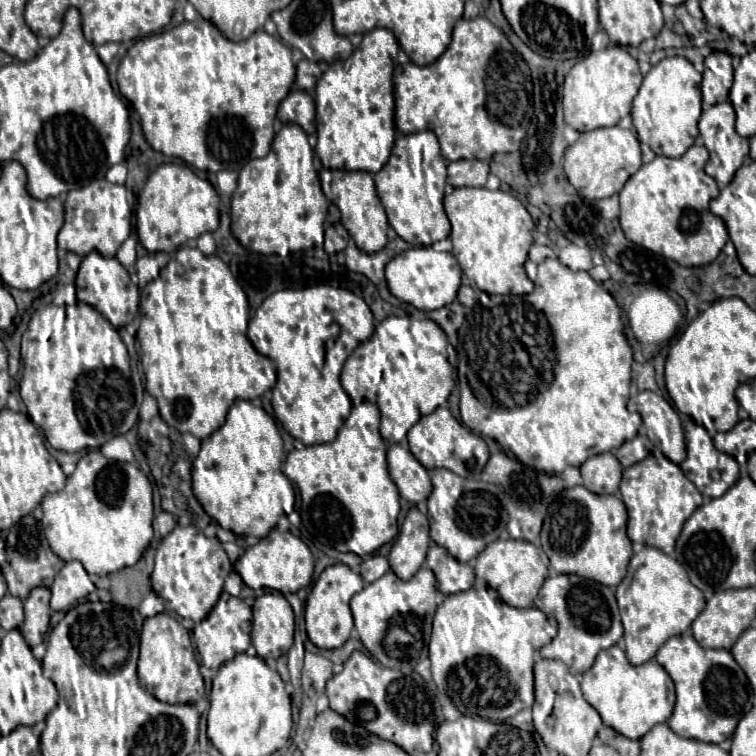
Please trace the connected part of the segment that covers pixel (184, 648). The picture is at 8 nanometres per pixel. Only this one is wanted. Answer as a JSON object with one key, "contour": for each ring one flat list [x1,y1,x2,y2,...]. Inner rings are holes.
{"contour":[[165,603,165,610,162,613,158,613,158,615,154,615,154,617,148,617,146,621,144,621,144,629,142,629,142,635,140,635,140,659,138,659,137,663,137,674,138,677,140,677,140,683,156,697,156,699,160,699,160,701,164,701,164,703,196,703,196,701,200,701,202,697,204,697,204,693,206,693,206,687,204,687,204,679,202,679,202,675,200,675,200,665,198,665,198,661,196,661,196,657,194,657,194,647,192,647,192,643,190,643,190,635,188,635,188,631,186,631,186,628,184,626,190,626,190,625,196,625,197,623,194,623,192,619,184,619,184,617,180,617,180,615,176,615,176,613,172,613,172,611,168,611,166,609,166,603]]}

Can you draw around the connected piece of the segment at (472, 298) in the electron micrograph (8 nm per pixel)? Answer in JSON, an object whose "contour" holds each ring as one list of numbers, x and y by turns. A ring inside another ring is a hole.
{"contour":[[462,285,458,289,458,301,464,305,464,307,472,307,476,303,476,291,468,285]]}

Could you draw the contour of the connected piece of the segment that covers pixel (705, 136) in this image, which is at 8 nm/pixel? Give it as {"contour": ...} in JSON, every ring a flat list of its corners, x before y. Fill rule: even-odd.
{"contour":[[726,101,726,103,716,103,714,107,704,109,704,113,702,113,698,123,702,143,710,151,710,161,706,165,706,173,710,177,714,177,720,185,728,185,732,181,734,173,744,163,744,157,746,157,746,151,748,151,744,147,744,139,734,129,734,119,736,119,734,107,732,107,730,101]]}

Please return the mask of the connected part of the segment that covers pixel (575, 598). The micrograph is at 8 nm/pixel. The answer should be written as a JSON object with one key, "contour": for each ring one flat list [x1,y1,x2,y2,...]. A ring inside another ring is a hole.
{"contour":[[546,575,546,581,534,603,546,615,554,616,560,629,552,643,540,649,540,655,564,661,572,675,588,671,596,655,602,649,608,649,618,643,624,633,614,591,614,587,606,587,596,581,582,579,578,575]]}

